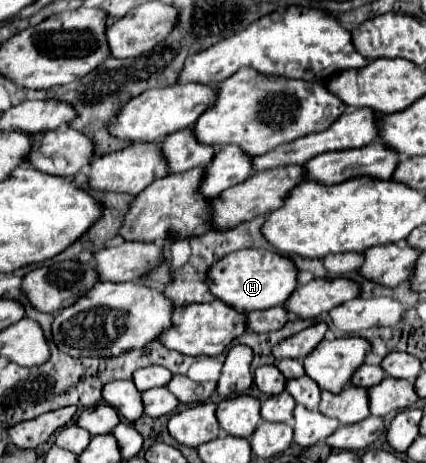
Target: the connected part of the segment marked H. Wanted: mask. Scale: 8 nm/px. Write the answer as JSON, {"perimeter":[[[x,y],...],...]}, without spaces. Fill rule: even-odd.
{"perimeter":[[[244,249],[226,255],[208,269],[206,285],[210,293],[222,303],[230,305],[238,313],[250,313],[256,309],[268,309],[282,305],[296,289],[296,267],[288,257],[282,257],[268,249]]]}

